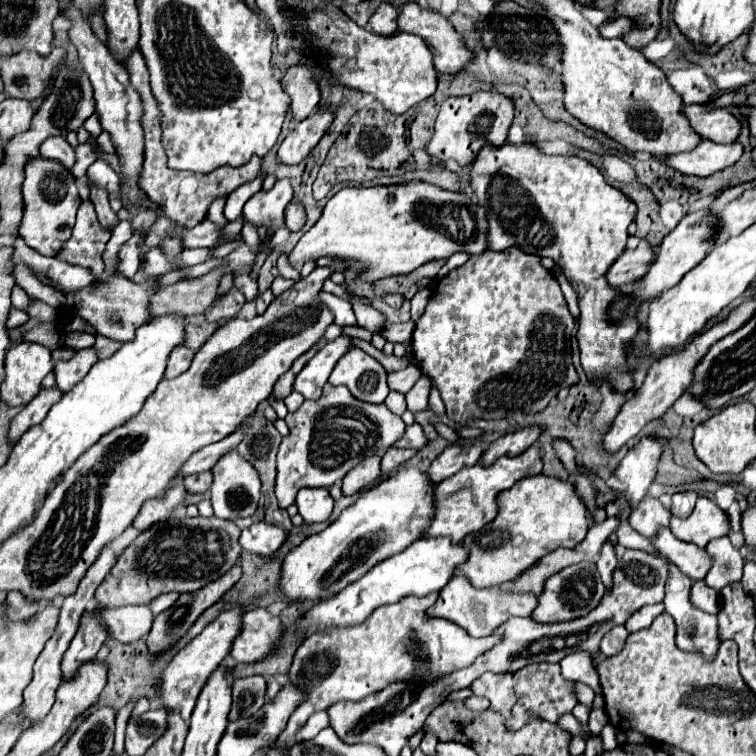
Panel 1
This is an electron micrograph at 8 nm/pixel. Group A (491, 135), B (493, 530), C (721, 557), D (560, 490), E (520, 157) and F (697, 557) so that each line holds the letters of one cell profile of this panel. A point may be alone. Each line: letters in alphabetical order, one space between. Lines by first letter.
A
B D
C
E
F

